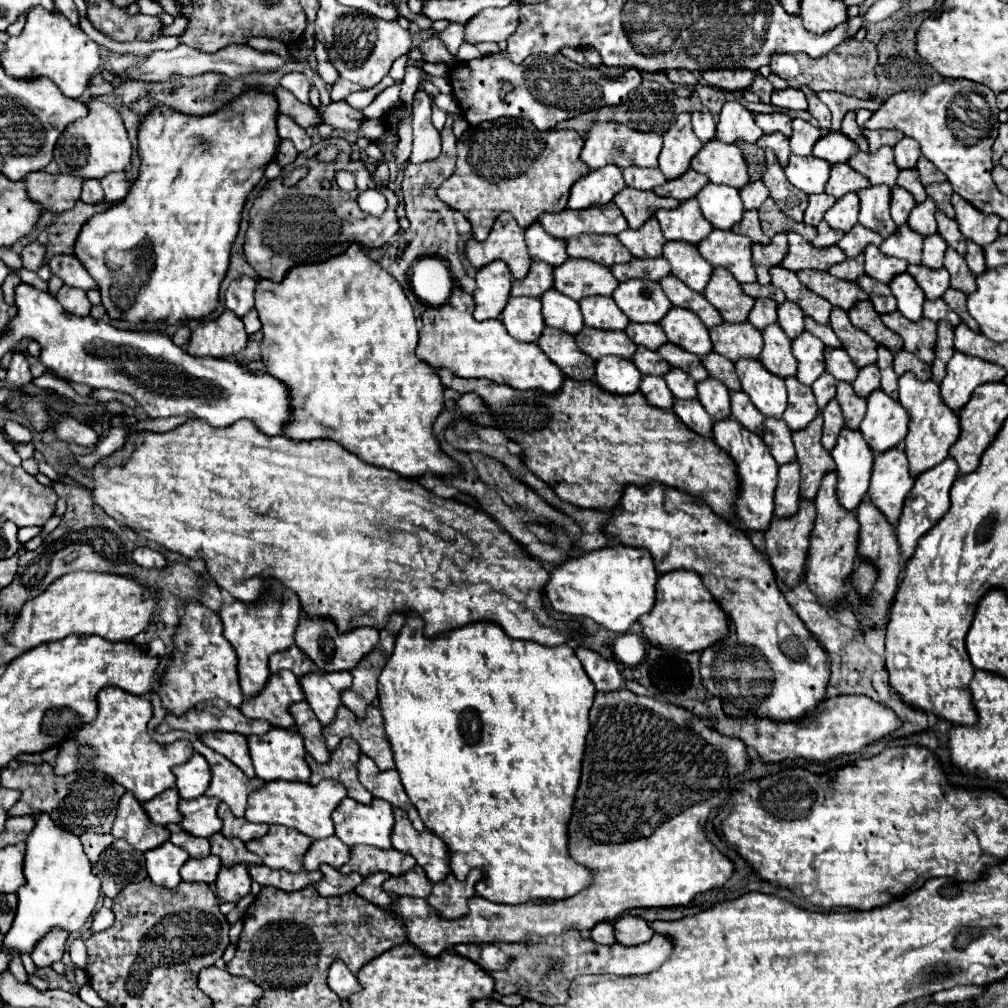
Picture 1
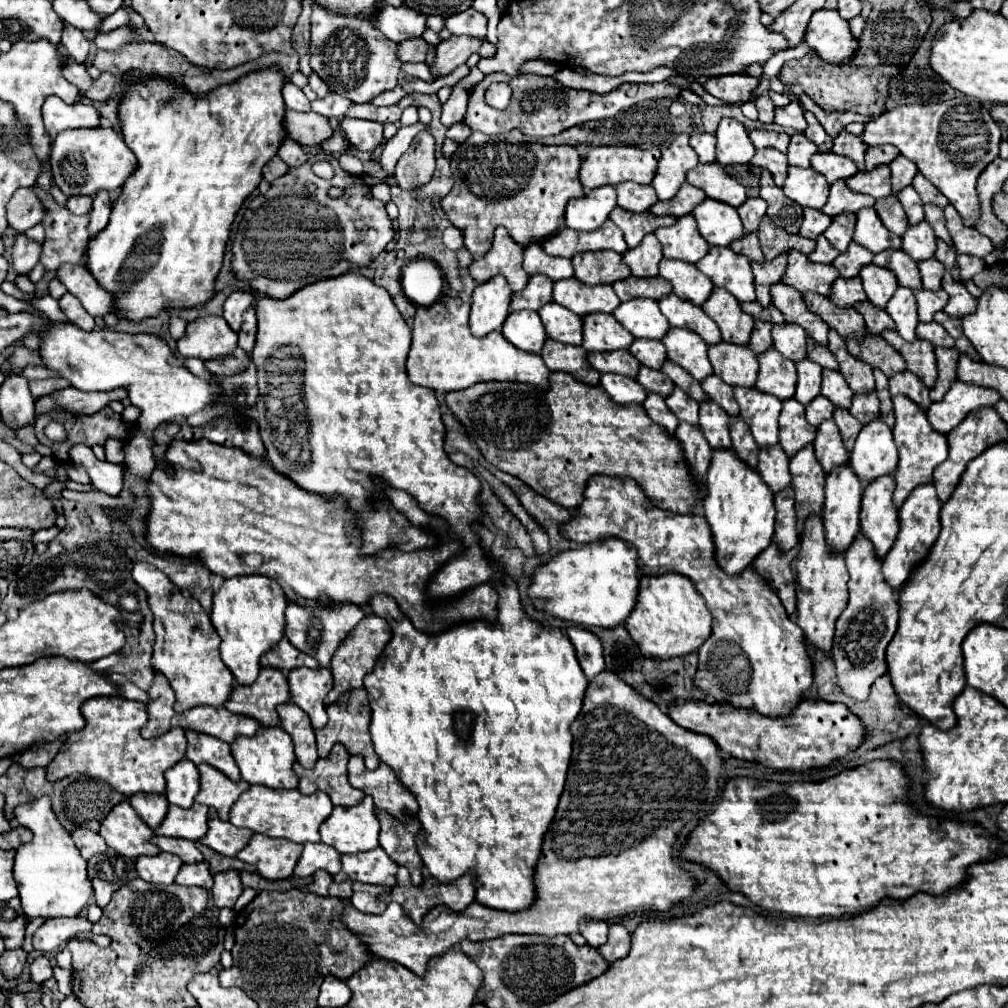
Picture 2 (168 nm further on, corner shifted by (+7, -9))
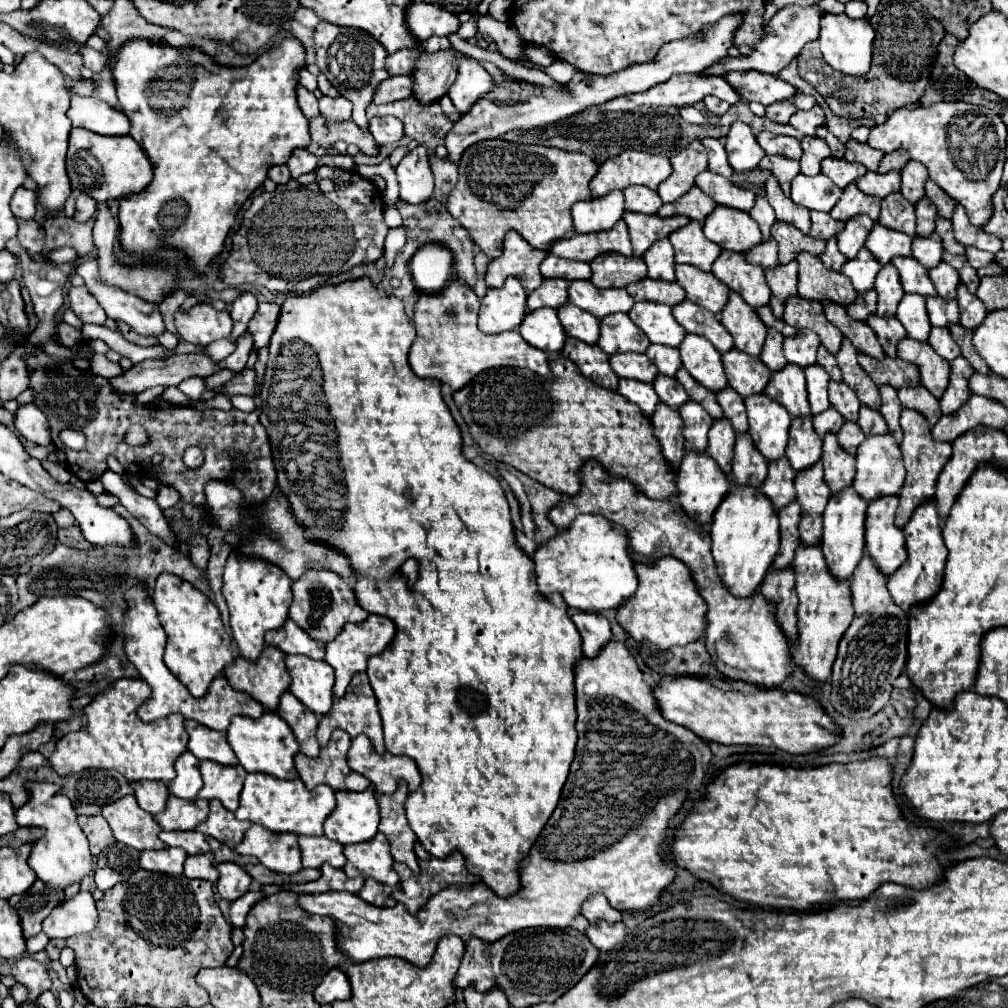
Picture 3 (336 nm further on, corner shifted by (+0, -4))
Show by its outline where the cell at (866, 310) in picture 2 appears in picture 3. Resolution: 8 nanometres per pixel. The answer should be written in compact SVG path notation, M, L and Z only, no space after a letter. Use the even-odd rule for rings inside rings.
M872 313L866 323L878 335L878 341L880 341L884 353L890 357L896 357L896 343L906 337L902 323L896 317L880 317L878 313Z

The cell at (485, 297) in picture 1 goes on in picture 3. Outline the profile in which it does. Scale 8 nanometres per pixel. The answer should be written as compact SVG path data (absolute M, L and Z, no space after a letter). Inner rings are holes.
M508 277L498 289L488 289L482 297L478 329L484 333L502 333L522 323L526 315L526 291L516 277Z

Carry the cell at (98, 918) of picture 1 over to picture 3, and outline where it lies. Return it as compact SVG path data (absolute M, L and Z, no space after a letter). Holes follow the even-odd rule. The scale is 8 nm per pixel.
M78 891L70 901L56 907L42 923L42 931L50 939L68 939L72 935L96 929L98 913L90 893Z

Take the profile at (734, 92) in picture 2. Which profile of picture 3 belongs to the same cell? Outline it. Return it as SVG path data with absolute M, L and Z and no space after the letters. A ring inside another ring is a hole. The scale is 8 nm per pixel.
M730 71L724 79L736 89L744 101L760 101L762 105L772 105L780 99L792 99L796 89L776 75L766 75L760 71Z

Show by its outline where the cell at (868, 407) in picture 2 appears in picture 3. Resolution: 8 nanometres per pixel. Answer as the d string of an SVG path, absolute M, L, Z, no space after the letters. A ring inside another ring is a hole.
M866 405L860 407L858 425L860 425L860 429L862 429L866 435L880 435L880 433L888 431L882 413L876 411L876 409L872 409L872 407L866 407Z

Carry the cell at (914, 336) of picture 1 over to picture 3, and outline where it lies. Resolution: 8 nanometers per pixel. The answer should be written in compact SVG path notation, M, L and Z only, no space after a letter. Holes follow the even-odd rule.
M904 337L898 343L898 357L914 363L920 371L920 383L940 399L940 395L948 387L950 377L948 361L936 355L936 351L932 351L928 343L918 343L910 337Z

